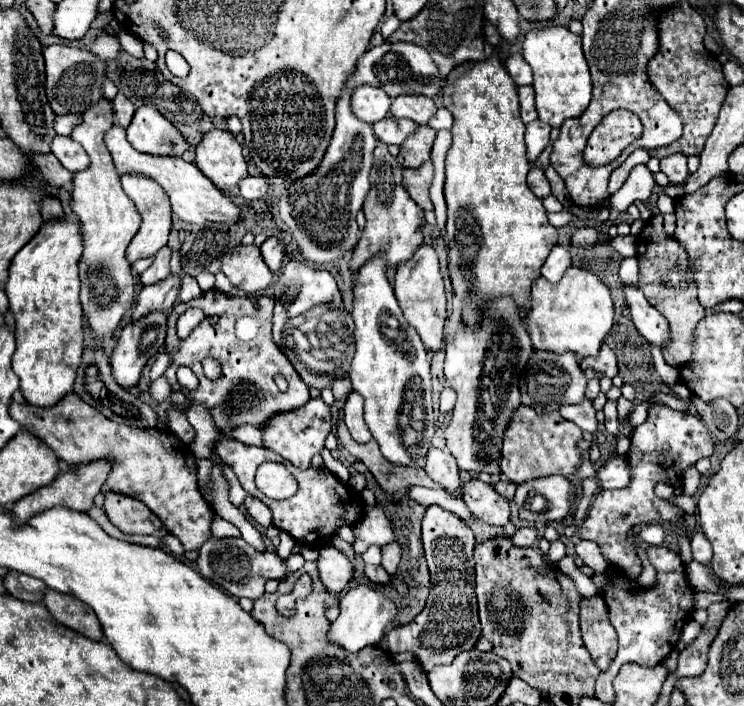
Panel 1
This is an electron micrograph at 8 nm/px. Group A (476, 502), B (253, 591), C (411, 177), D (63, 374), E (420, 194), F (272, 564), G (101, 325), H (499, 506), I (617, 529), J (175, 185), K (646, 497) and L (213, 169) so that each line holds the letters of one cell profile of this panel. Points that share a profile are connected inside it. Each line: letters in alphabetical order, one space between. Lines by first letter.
A H
B F
C E
D
G
I K
J
L

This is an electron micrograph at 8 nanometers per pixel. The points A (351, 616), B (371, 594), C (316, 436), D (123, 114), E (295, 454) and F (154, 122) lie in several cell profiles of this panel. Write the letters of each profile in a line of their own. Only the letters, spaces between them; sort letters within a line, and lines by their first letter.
A B
C E
D
F

